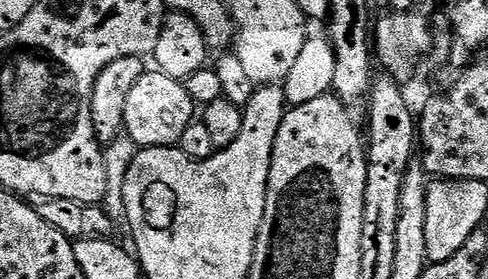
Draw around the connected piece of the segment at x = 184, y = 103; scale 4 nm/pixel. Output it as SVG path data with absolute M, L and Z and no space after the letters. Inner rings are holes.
M145 72L134 84L130 96L126 100L126 116L124 128L137 147L145 146L176 146L182 132L194 120L194 103L186 92L184 83L170 80L170 76L159 72Z

